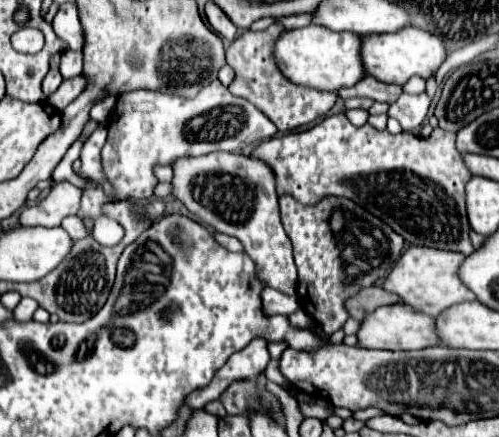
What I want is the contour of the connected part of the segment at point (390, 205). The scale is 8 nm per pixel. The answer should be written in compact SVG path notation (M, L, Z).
M345 113L325 117L311 129L285 133L281 137L267 139L251 153L263 159L275 173L277 193L293 195L301 203L317 203L325 195L343 195L357 205L371 211L375 217L383 219L393 231L397 231L405 241L413 245L459 251L471 255L475 249L469 239L469 219L465 209L465 185L473 177L463 163L463 155L455 147L455 133L437 127L429 137L415 137L413 133L391 135L387 131L377 131L369 123L363 127L351 125Z

